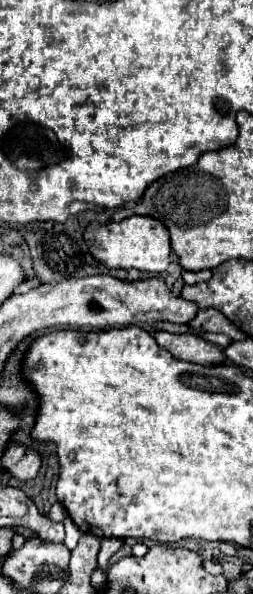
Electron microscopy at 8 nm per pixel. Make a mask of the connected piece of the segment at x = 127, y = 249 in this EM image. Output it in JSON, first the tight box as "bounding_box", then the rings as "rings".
{"bounding_box":[92,216,170,272],"rings":[[[130,216],[122,222],[112,222],[106,226],[96,226],[92,234],[92,250],[96,250],[96,258],[100,258],[108,268],[136,268],[140,272],[164,272],[170,264],[170,234],[164,224],[150,216]]]}

